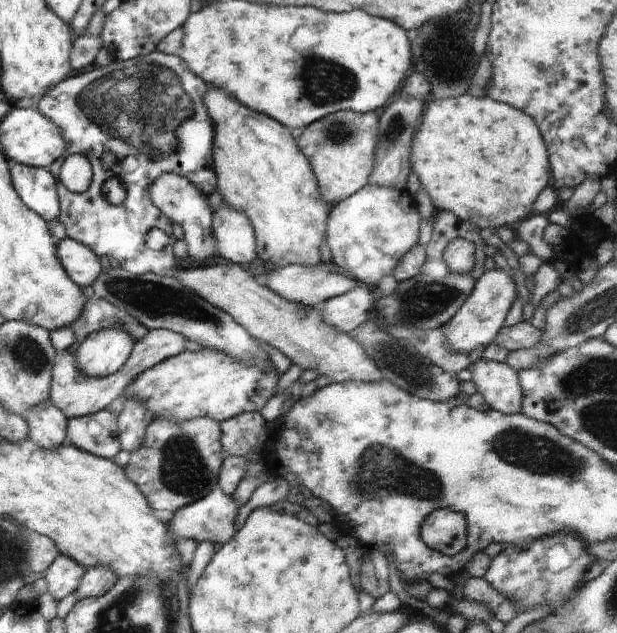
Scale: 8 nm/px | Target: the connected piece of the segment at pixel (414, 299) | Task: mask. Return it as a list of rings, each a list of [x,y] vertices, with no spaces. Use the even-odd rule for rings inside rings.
[[[435,211],[432,216],[433,233],[432,238],[426,245],[427,259],[422,265],[420,273],[404,283],[398,283],[394,293],[390,297],[379,294],[376,300],[375,317],[387,326],[404,325],[416,327],[416,329],[436,329],[447,324],[454,314],[462,307],[462,304],[470,297],[478,279],[482,277],[486,253],[484,252],[484,240],[480,236],[481,229],[470,221],[460,221],[454,213],[447,211]],[[453,239],[466,239],[474,243],[475,267],[470,273],[456,273],[449,269],[444,261],[443,253],[446,245]]]

